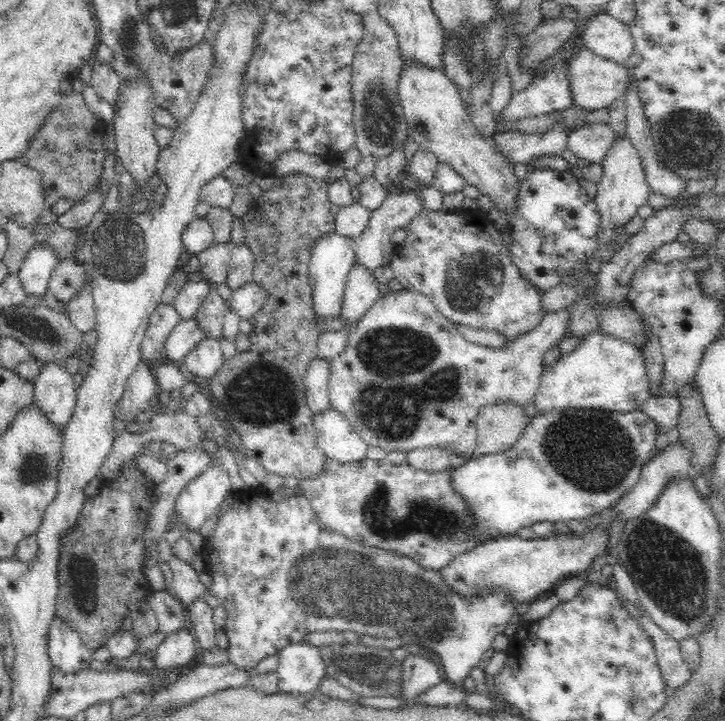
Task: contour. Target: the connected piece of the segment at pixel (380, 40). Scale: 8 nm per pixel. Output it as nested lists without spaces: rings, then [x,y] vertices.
[[[366,11],[361,14],[362,34],[353,48],[354,56],[351,64],[351,95],[353,98],[353,125],[356,131],[354,145],[360,150],[361,156],[383,157],[392,152],[401,140],[408,134],[409,124],[406,122],[402,110],[402,99],[398,97],[399,80],[403,66],[401,44],[398,43],[398,34],[392,24],[389,24],[376,11]]]

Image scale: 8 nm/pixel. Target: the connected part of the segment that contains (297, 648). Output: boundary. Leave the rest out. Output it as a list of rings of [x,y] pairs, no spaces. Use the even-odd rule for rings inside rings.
[[[307,641],[282,648],[279,651],[279,664],[275,671],[279,678],[278,691],[294,697],[317,692],[320,690],[322,680],[326,680],[327,677],[326,665],[322,659],[322,649]]]

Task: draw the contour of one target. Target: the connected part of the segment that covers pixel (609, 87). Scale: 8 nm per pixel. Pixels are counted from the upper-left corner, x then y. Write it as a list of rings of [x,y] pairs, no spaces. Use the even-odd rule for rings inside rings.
[[[581,46],[574,55],[569,69],[570,89],[574,93],[574,101],[576,101],[576,106],[584,110],[612,107],[613,102],[625,92],[626,82],[632,77],[629,68],[624,63],[616,63],[614,60],[598,56],[584,46]]]

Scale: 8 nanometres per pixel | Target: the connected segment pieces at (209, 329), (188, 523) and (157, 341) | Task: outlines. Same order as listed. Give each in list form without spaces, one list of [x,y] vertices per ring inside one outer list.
[[[202,274],[202,280],[206,283],[208,292],[194,318],[200,322],[202,328],[205,328],[206,336],[220,340],[223,336],[223,320],[228,307],[226,301],[222,300],[222,296],[217,292],[220,284],[214,283],[204,274]]]
[[[218,460],[216,466],[210,465],[180,491],[175,503],[177,524],[198,532],[228,492],[232,492],[230,474]]]
[[[161,303],[156,307],[156,310],[148,317],[139,344],[143,361],[151,365],[168,362],[165,344],[178,321],[180,321],[178,315],[170,304]]]

